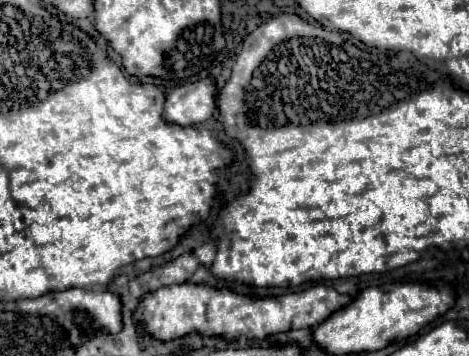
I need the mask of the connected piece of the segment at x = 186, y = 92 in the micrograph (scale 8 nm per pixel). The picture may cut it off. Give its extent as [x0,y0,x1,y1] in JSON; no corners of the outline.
[163,77,217,125]

